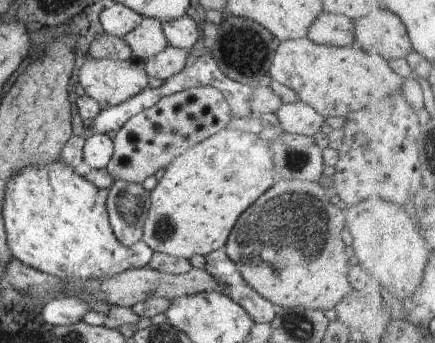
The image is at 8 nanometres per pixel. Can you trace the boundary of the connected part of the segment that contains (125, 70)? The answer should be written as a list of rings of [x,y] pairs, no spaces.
[[[89,57],[81,67],[81,71],[79,71],[79,83],[81,83],[85,93],[95,99],[104,110],[108,107],[115,107],[115,105],[119,105],[131,99],[134,95],[141,93],[148,87],[149,77],[142,60],[115,61]]]

